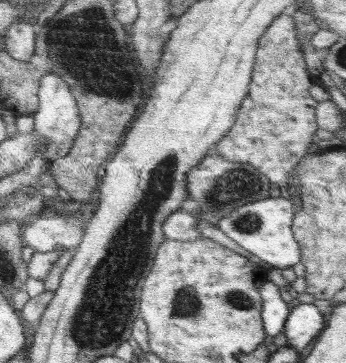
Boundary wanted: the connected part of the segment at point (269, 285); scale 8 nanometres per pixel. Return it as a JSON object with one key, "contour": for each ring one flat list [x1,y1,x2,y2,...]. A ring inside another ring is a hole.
{"contour":[[269,280,260,286,258,293,260,293,263,303,261,318,265,336,274,338,284,330,290,309,288,309,286,301,281,298,279,287]]}

